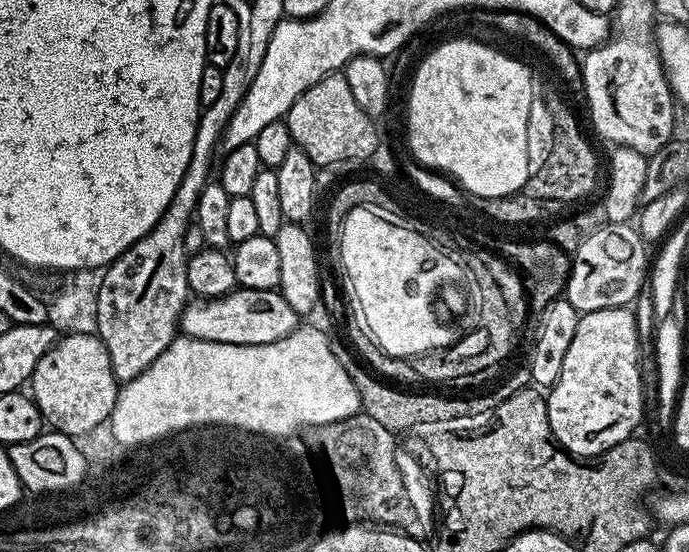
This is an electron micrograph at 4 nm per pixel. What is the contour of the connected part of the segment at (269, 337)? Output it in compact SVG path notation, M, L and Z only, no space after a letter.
M237 287L225 296L192 298L180 315L185 337L223 344L265 344L286 338L298 327L298 314L277 289L250 290Z

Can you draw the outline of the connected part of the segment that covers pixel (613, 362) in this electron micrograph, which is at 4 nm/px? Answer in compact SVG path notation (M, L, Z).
M631 307L594 310L581 315L578 330L570 341L570 350L562 358L562 374L558 374L546 396L546 411L550 430L556 443L573 456L597 456L610 446L629 439L632 432L645 419L644 391L640 379L640 339L636 333L636 313Z

